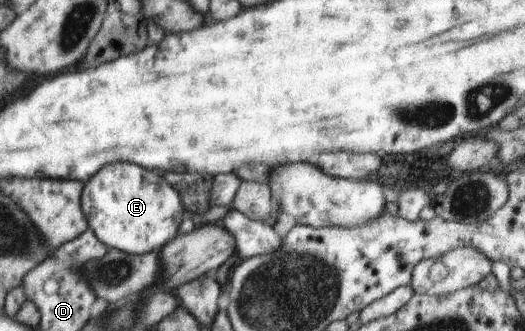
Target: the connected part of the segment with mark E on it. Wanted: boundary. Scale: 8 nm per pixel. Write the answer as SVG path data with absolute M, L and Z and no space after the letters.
M114 163L100 171L86 183L86 199L82 211L90 215L94 235L108 248L116 248L130 255L159 252L178 233L183 219L184 205L180 193L172 189L156 171L132 163Z

